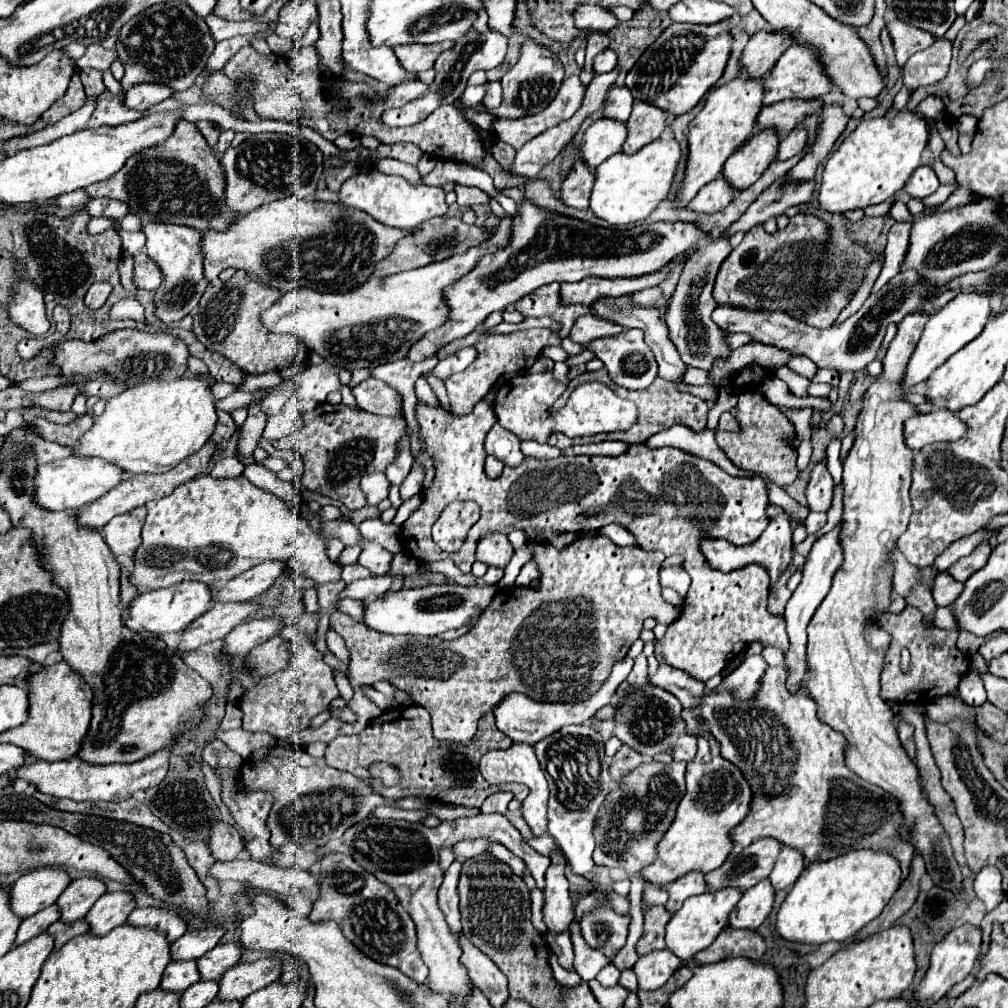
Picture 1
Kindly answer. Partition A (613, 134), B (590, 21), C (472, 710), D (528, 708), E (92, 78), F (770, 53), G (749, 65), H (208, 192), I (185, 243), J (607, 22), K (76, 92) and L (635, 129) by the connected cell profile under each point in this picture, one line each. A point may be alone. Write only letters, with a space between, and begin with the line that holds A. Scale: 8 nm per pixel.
A
B J
C
D
E
F G
H
I
K
L

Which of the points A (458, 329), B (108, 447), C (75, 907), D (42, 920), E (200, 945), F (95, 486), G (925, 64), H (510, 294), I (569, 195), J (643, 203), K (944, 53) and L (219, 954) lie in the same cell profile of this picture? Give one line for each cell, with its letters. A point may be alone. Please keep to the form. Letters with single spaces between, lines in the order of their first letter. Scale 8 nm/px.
A H
B
C
D
E
F
G K
I
J
L

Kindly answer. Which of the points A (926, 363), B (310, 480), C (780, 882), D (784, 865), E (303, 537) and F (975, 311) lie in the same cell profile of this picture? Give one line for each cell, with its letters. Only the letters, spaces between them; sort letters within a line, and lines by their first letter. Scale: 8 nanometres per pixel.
A F
B
C D
E

